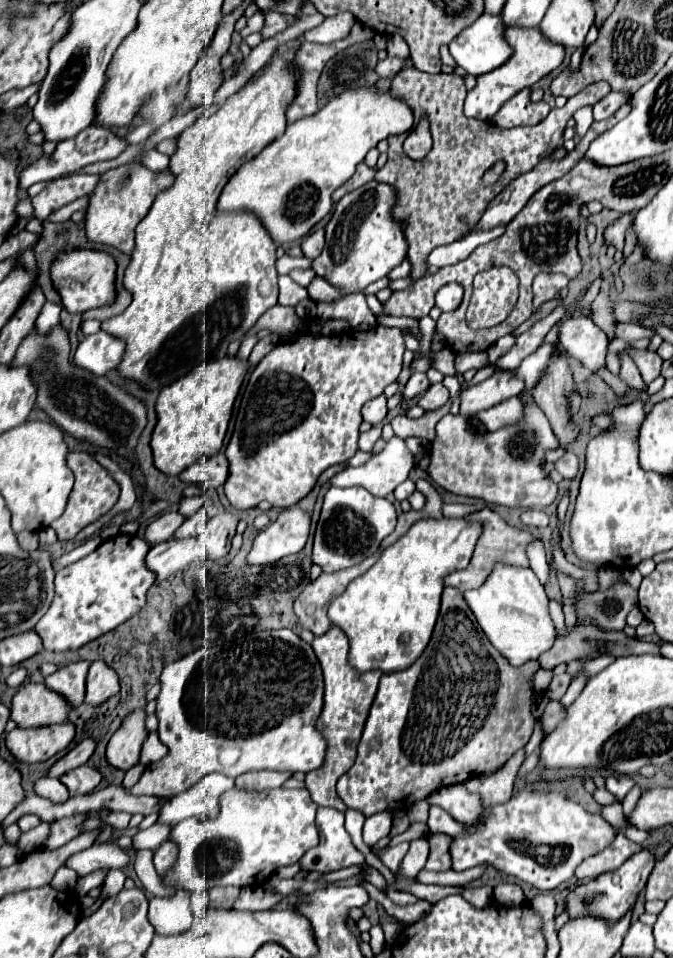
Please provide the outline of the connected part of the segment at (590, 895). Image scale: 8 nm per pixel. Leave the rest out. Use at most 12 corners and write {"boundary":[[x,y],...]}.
{"boundary":[[645,848],[621,868],[565,898],[571,920],[617,924],[637,902],[655,864]]}

